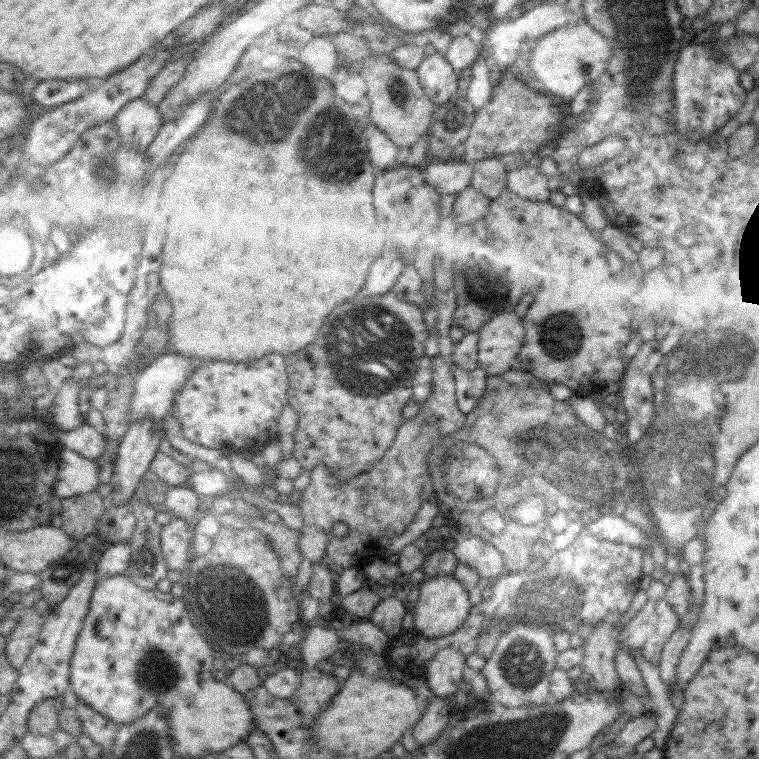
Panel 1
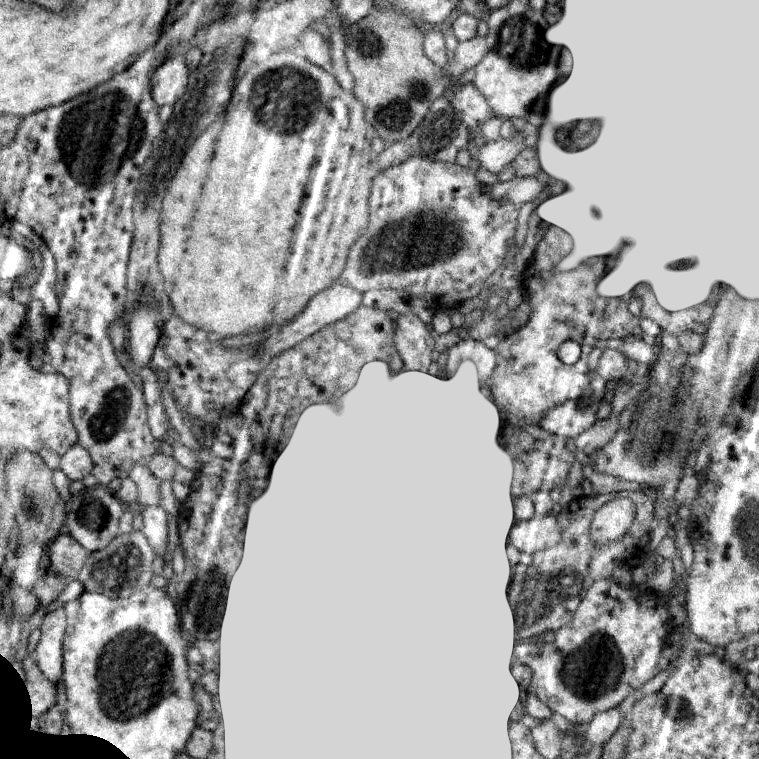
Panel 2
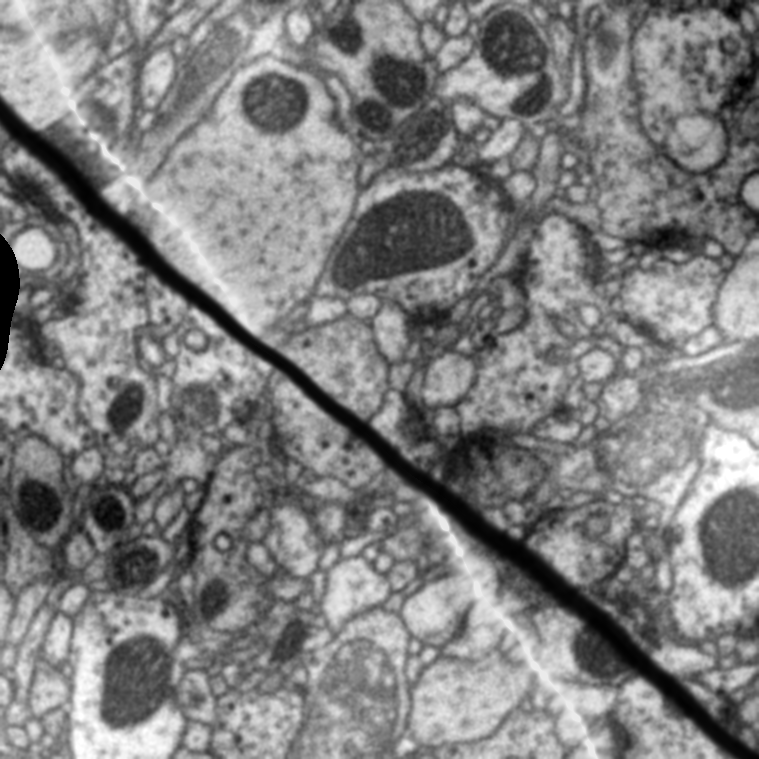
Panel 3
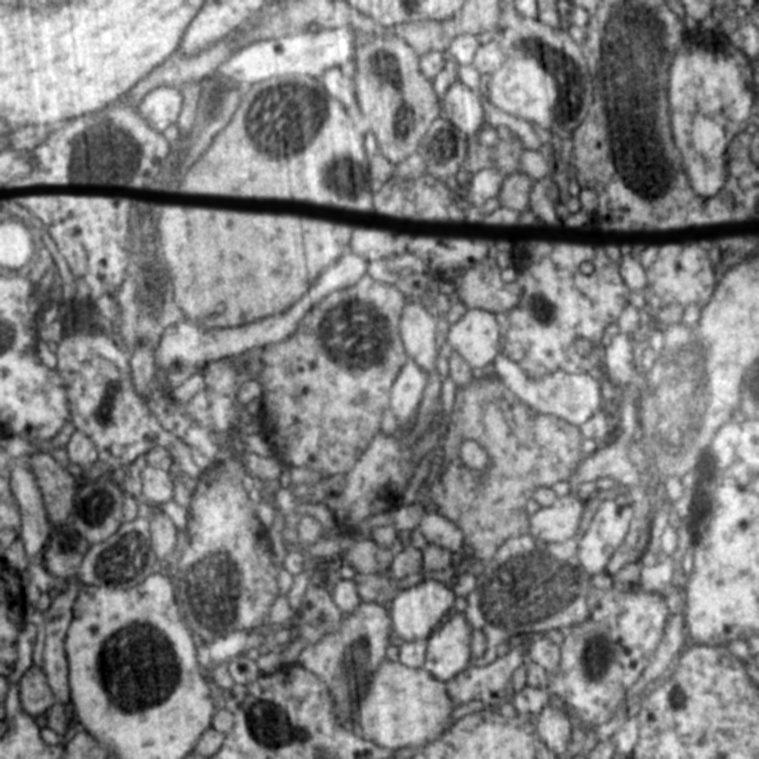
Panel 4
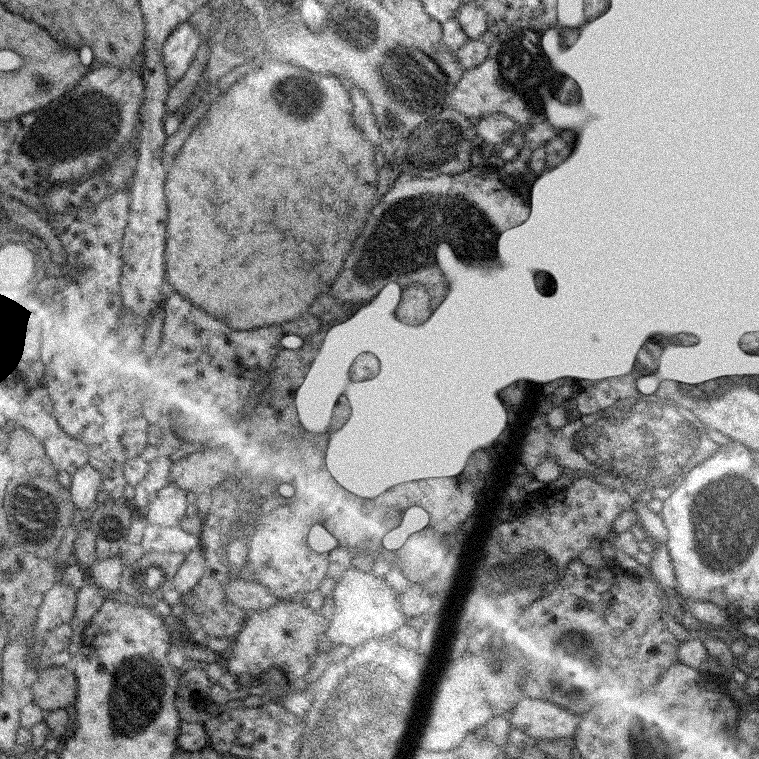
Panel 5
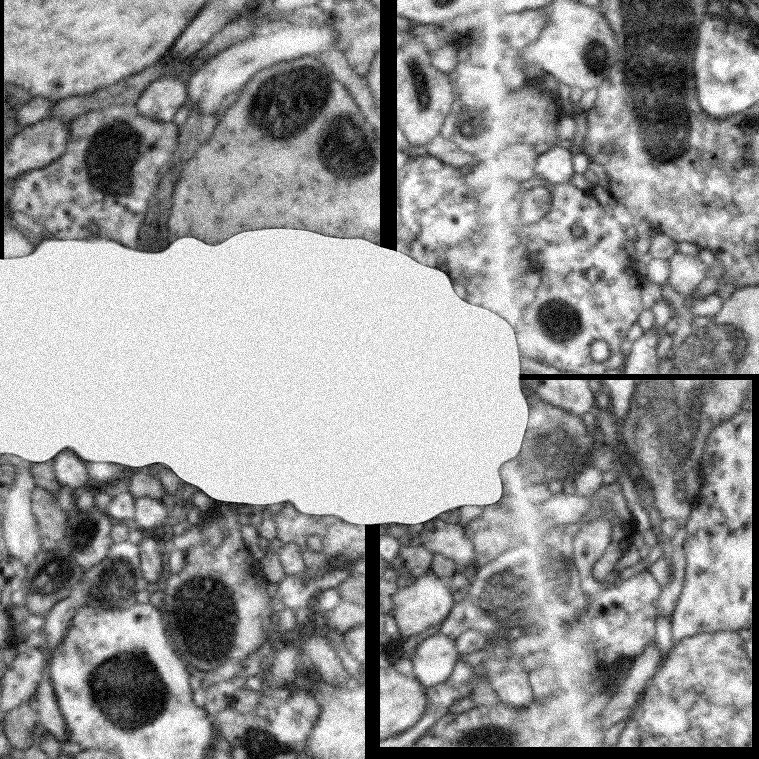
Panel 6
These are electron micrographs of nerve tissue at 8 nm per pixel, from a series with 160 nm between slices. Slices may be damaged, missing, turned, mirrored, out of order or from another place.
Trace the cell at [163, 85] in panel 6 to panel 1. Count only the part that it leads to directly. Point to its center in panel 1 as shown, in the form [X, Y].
[139, 123]

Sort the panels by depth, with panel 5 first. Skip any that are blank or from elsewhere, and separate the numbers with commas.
5, 3, 2, 4, 6, 1

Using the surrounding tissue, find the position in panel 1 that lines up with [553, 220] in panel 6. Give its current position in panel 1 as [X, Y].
[529, 235]

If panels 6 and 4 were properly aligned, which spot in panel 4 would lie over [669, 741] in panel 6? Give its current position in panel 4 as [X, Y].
[678, 757]

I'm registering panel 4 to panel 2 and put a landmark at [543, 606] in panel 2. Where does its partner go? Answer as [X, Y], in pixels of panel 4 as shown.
[543, 600]

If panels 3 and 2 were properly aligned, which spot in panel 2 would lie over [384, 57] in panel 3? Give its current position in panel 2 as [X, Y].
[394, 59]

